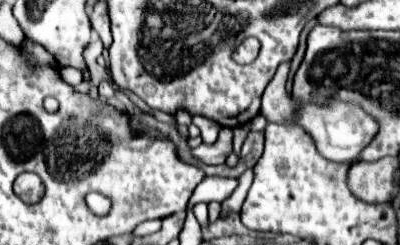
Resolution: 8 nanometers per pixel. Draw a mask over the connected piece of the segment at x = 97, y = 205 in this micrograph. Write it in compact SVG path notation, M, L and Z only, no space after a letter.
M91 192L91 194L87 194L85 202L87 202L89 210L91 210L95 216L105 216L105 214L109 214L111 200L105 198L105 196L101 196L101 192Z

